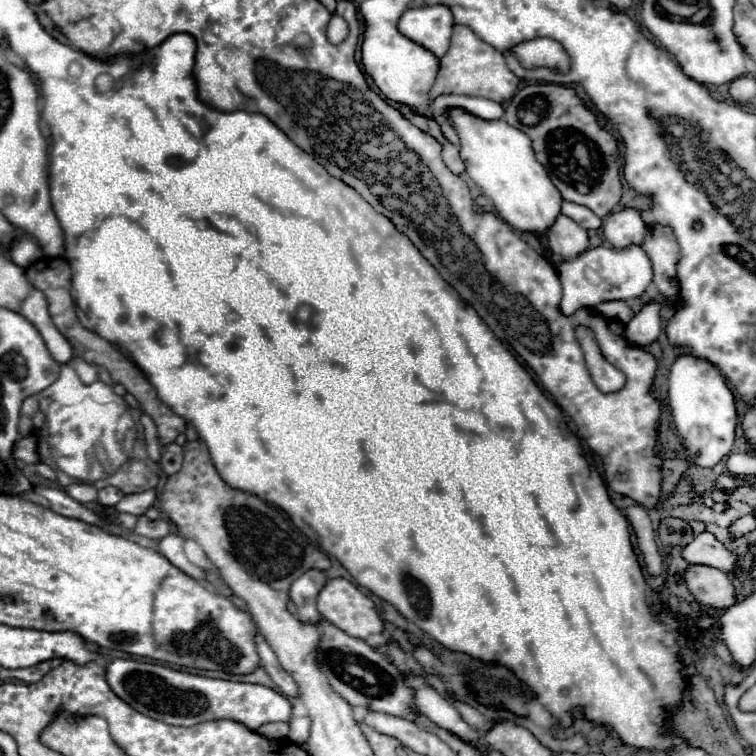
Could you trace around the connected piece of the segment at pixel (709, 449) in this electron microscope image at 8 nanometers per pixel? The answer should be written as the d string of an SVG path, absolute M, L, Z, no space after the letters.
M690 353L680 355L670 367L668 401L676 429L680 437L684 437L688 455L696 465L714 467L724 455L730 453L736 429L736 405L734 395L726 387L718 367Z

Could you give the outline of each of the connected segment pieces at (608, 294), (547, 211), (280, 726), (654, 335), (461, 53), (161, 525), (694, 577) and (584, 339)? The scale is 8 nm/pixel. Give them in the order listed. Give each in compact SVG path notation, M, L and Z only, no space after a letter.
M640 245L614 249L614 247L594 247L584 251L580 257L564 261L558 267L558 275L564 287L564 297L560 309L564 315L572 315L580 307L596 307L610 299L632 299L640 297L652 281L652 263Z
M460 109L450 111L450 119L460 137L460 155L466 163L468 177L482 189L486 197L492 199L498 215L506 219L514 229L534 233L544 249L544 257L552 263L552 251L548 247L548 227L556 223L560 215L562 195L556 185L548 179L544 165L532 155L532 141L520 129L498 121L484 121L472 117Z
M268 723L268 725L262 725L256 731L270 737L270 739L282 739L282 737L288 735L288 723Z
M662 303L644 305L642 311L636 313L634 319L626 325L624 335L632 345L644 347L658 339L658 335L662 331L662 323L660 323L660 315L658 315L660 309L662 309Z
M454 25L452 31L452 43L448 47L448 55L440 59L440 71L436 77L436 83L430 91L430 101L436 99L436 95L472 95L472 97L486 97L500 105L508 103L512 95L516 93L520 85L520 79L508 69L504 55L496 51L492 45L482 43L468 27Z
M140 515L140 517L138 517L138 525L136 525L136 529L134 529L136 535L148 537L148 539L162 539L162 537L166 537L170 531L172 531L172 527L170 527L170 523L168 523L166 519L150 521L146 515Z
M688 565L684 571L684 583L690 593L706 607L726 609L736 603L734 583L726 573L706 565Z
M576 327L576 337L580 339L580 347L586 355L586 365L596 387L604 393L612 393L624 387L624 373L604 359L600 345L596 339L592 339L592 331L588 331L588 327Z

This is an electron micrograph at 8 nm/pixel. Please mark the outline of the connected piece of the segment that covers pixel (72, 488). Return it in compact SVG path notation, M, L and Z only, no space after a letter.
M72 483L72 485L64 487L64 491L78 503L92 503L92 501L96 501L96 495L98 495L96 487L90 483Z

